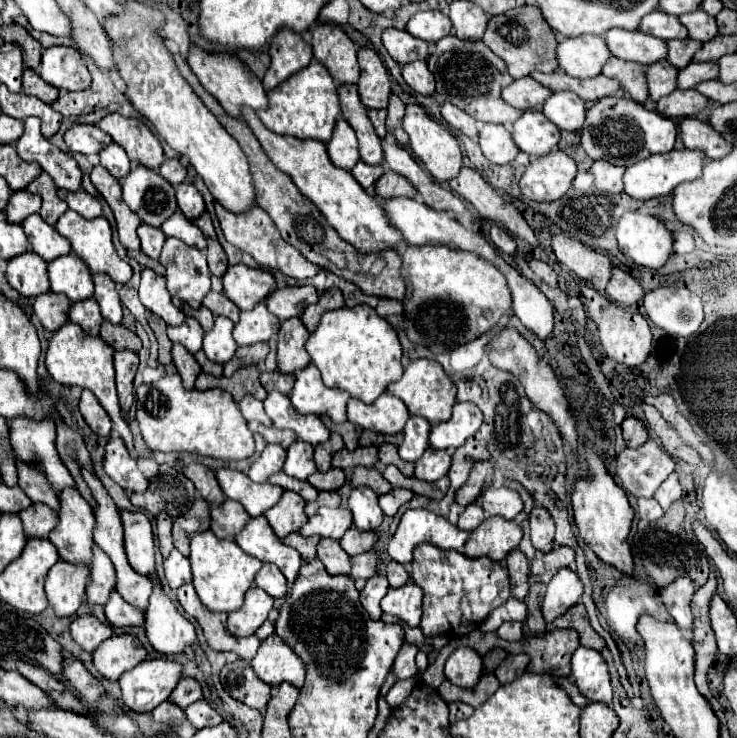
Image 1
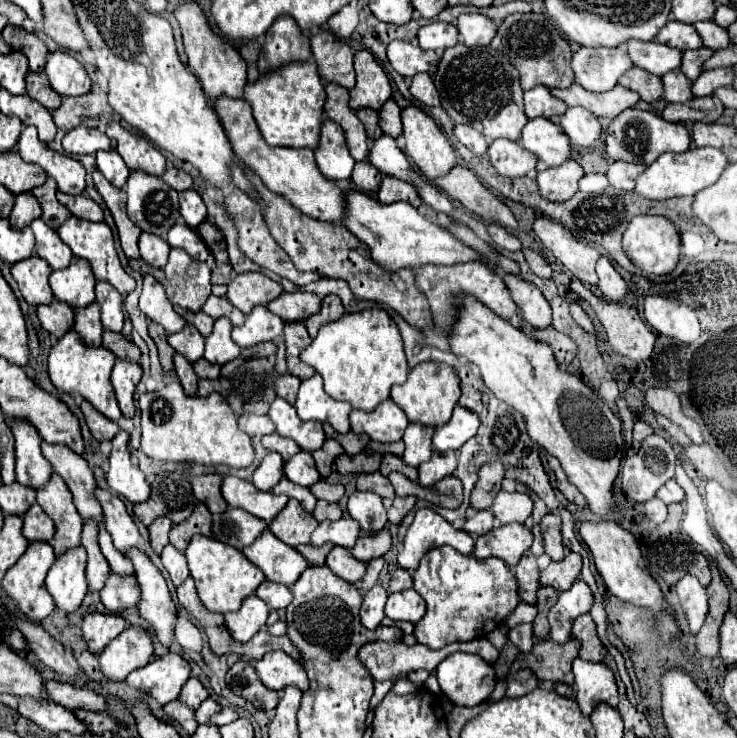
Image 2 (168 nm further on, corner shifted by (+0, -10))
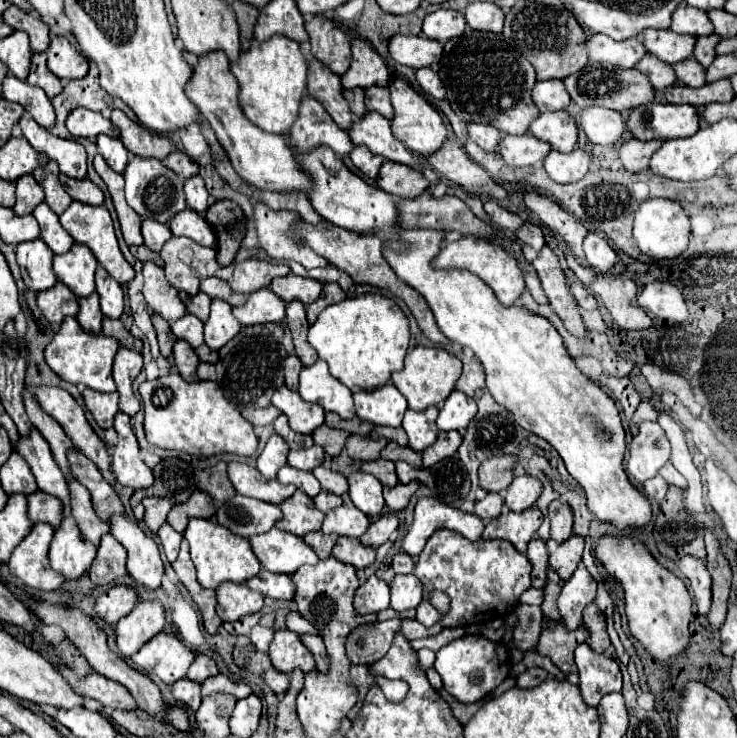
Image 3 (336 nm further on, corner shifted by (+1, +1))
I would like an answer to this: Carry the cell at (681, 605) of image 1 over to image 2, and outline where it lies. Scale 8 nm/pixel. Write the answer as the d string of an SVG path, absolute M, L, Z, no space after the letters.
M686 574L678 584L676 584L676 592L680 596L682 608L688 616L688 626L692 634L698 634L704 620L706 620L706 612L708 612L708 596L706 596L706 588L698 582L696 576Z

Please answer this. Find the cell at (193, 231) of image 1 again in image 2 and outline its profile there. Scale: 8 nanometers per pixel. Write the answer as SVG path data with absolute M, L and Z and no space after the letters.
M184 222L174 224L174 226L170 228L166 240L168 240L168 244L170 244L172 248L182 248L182 250L186 250L194 260L200 260L200 262L206 262L206 258L208 258L208 254L210 254L208 248L206 248L206 244L204 244L204 240L198 236L198 232L196 232L194 228L190 228L188 224L184 224Z

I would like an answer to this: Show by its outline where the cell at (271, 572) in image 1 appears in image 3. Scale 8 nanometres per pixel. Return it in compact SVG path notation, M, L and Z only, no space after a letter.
M261 569L253 579L247 581L247 585L251 589L257 589L259 593L263 593L265 597L271 597L271 599L289 601L295 595L295 585L289 575L273 573L267 569Z

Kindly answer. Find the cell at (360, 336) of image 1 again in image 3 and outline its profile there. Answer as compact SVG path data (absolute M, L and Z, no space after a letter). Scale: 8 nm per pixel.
M365 293L329 305L311 325L309 343L317 355L327 361L329 373L345 383L351 393L373 391L389 383L393 371L403 369L403 357L409 347L409 323L393 299L381 293Z

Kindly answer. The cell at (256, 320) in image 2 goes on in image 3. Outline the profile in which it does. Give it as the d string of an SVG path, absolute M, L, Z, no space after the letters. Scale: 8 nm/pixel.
M259 289L247 295L247 303L243 307L235 307L233 315L243 327L257 323L281 323L285 319L285 303L271 293L271 289Z

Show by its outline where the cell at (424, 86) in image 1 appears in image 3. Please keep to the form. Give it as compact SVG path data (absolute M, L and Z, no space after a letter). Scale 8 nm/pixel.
M429 67L417 69L417 81L419 81L421 89L423 89L427 95L431 95L431 97L435 97L435 99L443 99L443 97L445 97L445 89L443 89L443 85L441 85L441 81L439 81L439 75L437 75L433 69L429 69Z

